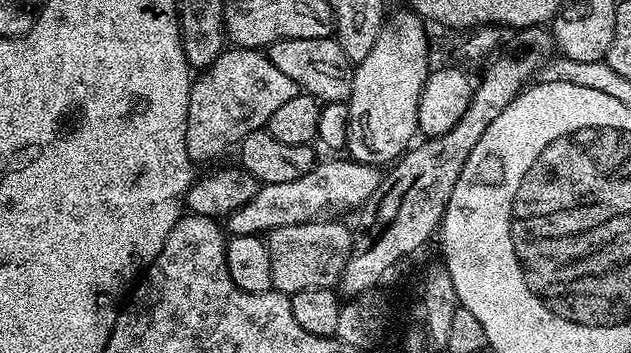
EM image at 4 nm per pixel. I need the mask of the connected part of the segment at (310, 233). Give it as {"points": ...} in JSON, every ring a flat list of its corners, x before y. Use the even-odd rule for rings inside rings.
{"points":[[335,219,307,220,304,224,282,226,267,233,270,278,275,291,291,298,298,290,335,289,339,285,342,270,352,253,353,229,332,220]]}

